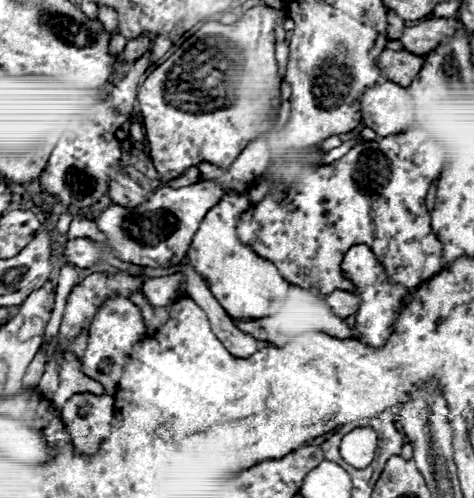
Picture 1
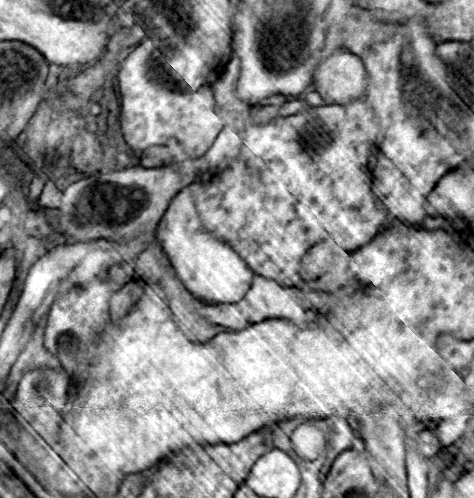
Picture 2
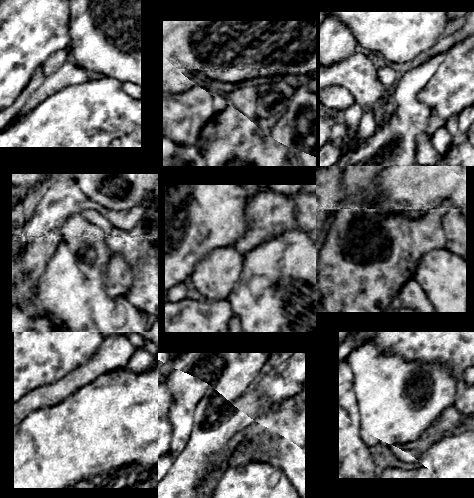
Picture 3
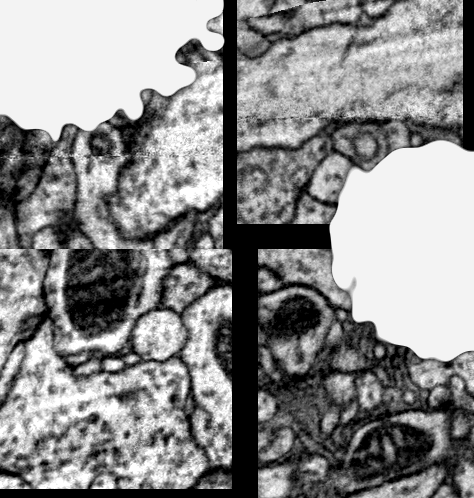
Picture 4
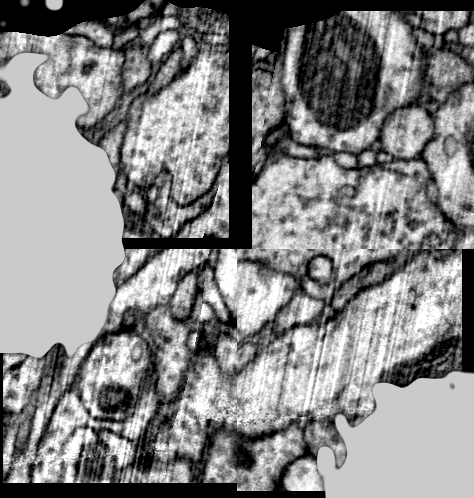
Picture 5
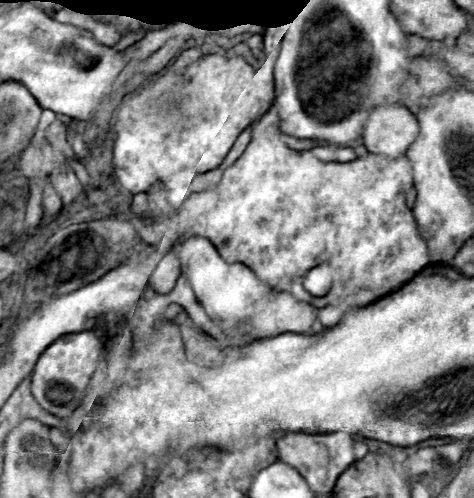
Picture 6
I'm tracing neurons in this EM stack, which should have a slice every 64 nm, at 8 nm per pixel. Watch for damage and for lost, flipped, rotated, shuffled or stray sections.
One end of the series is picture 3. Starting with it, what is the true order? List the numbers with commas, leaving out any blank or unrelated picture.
3, 5, 6, 4, 2, 1

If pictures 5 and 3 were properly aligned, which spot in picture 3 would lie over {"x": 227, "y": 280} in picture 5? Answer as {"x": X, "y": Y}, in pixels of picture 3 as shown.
{"x": 365, "y": 389}

